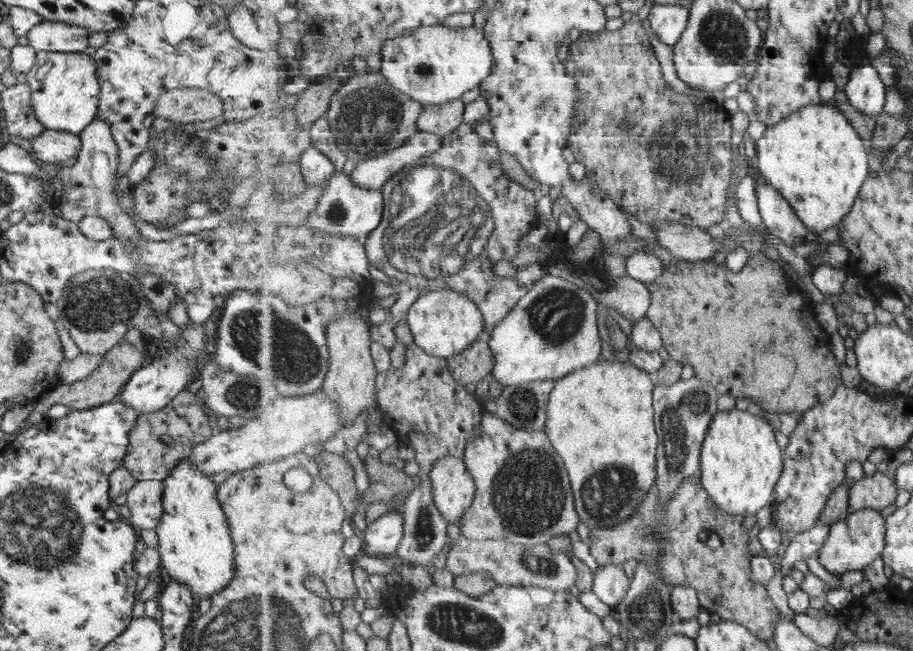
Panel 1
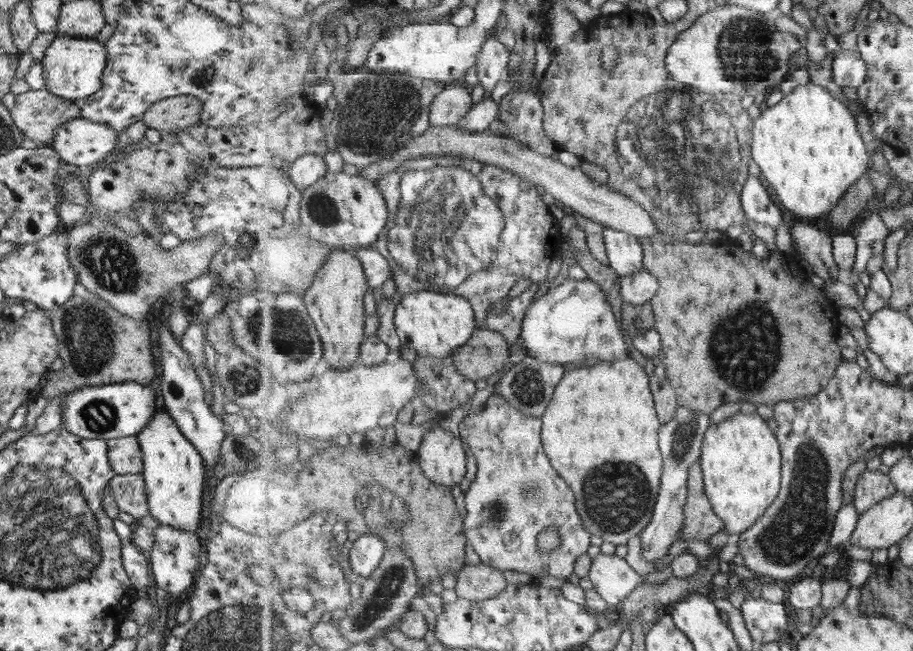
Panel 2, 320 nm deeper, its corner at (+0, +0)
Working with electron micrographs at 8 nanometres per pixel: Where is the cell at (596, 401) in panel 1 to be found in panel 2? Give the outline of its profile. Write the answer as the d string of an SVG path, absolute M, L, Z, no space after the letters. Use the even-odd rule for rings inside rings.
M631 357L623 360L596 361L582 368L573 368L564 375L561 386L556 386L551 406L548 406L543 416L541 416L544 422L542 441L545 442L545 450L547 450L547 454L549 454L551 462L553 462L553 468L569 482L569 486L573 486L573 490L577 494L576 507L581 518L584 519L584 524L592 534L601 537L602 540L611 542L615 546L627 544L630 536L641 535L648 528L654 515L658 496L660 496L662 474L664 473L664 456L660 447L660 428L663 424L658 417L654 394L650 387L650 378L650 368L639 361L635 362Z

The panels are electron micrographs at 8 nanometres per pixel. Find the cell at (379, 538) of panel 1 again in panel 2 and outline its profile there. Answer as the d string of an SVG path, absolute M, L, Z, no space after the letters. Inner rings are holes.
M359 535L348 552L351 570L360 578L369 578L380 568L381 561L388 548L387 542L380 535Z

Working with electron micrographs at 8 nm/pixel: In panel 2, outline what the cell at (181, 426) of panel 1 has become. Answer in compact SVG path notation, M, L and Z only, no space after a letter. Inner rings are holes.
M135 434L107 439L106 455L115 475L142 472L141 451Z

